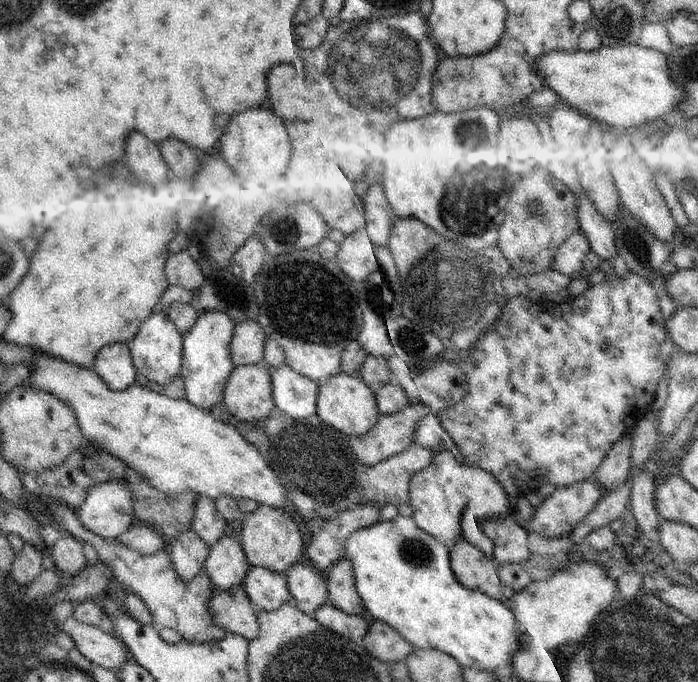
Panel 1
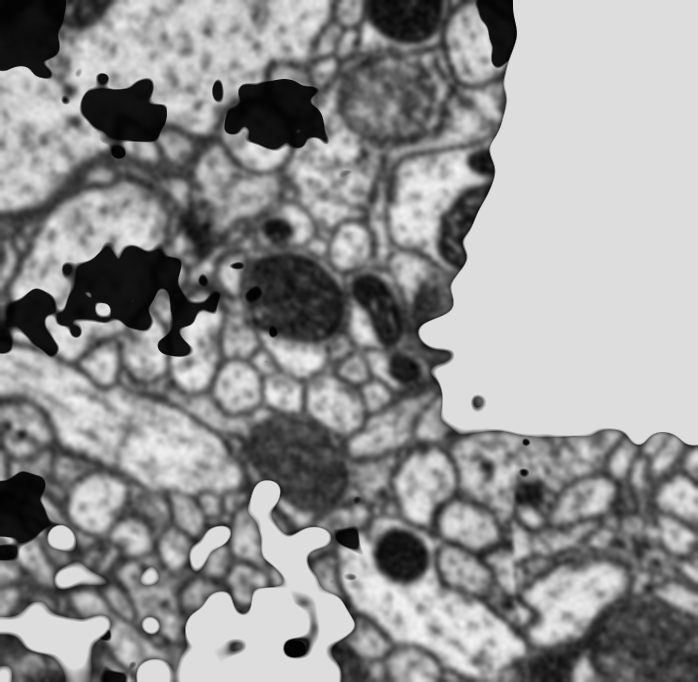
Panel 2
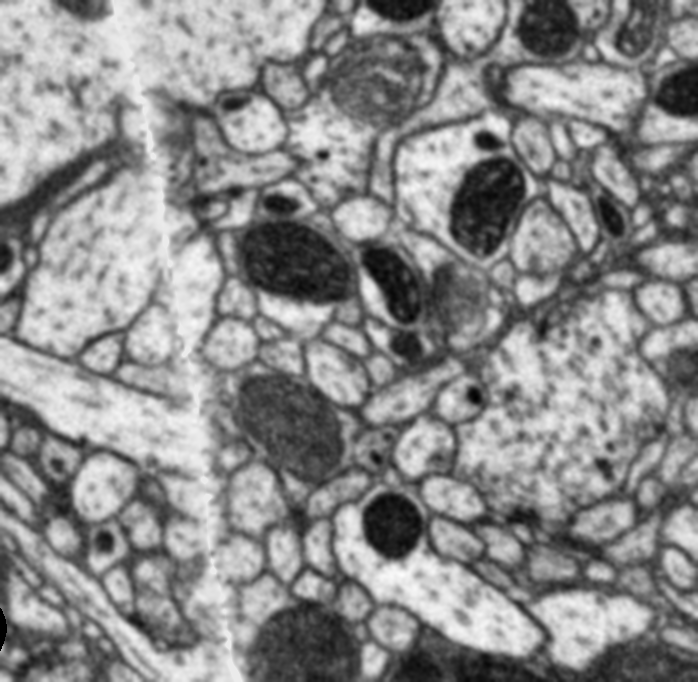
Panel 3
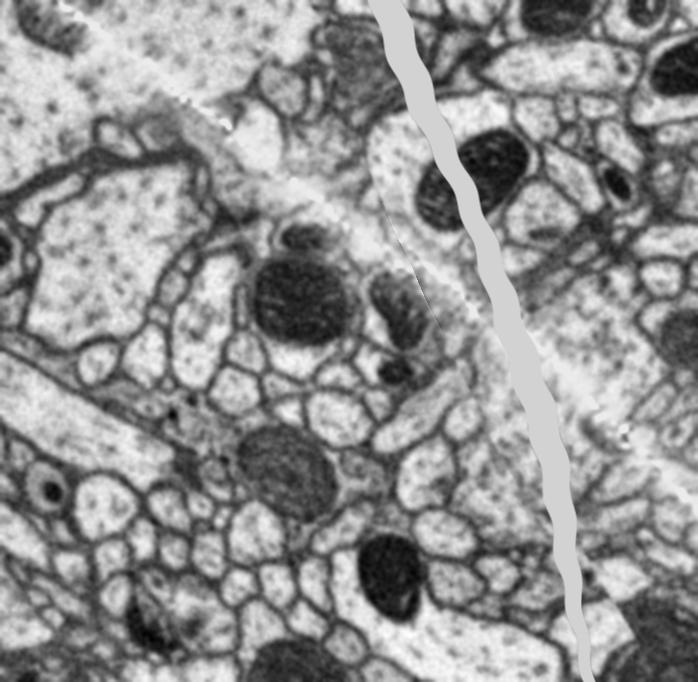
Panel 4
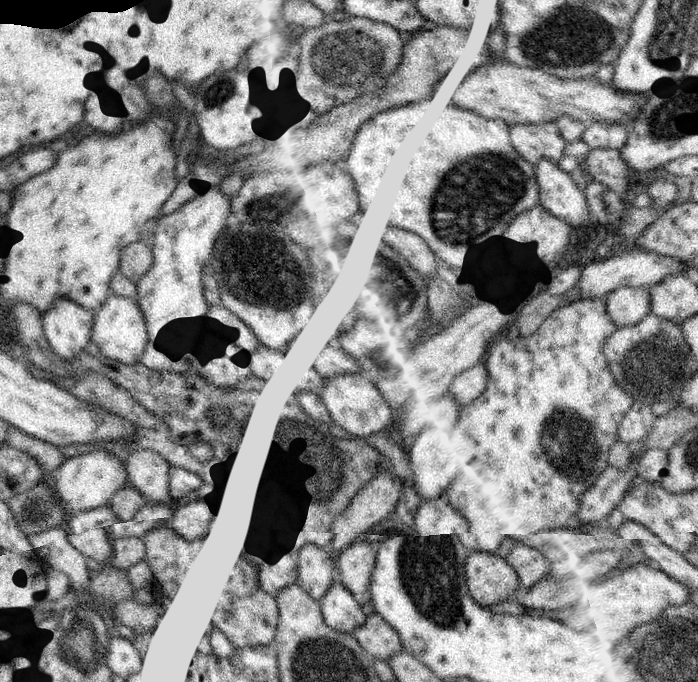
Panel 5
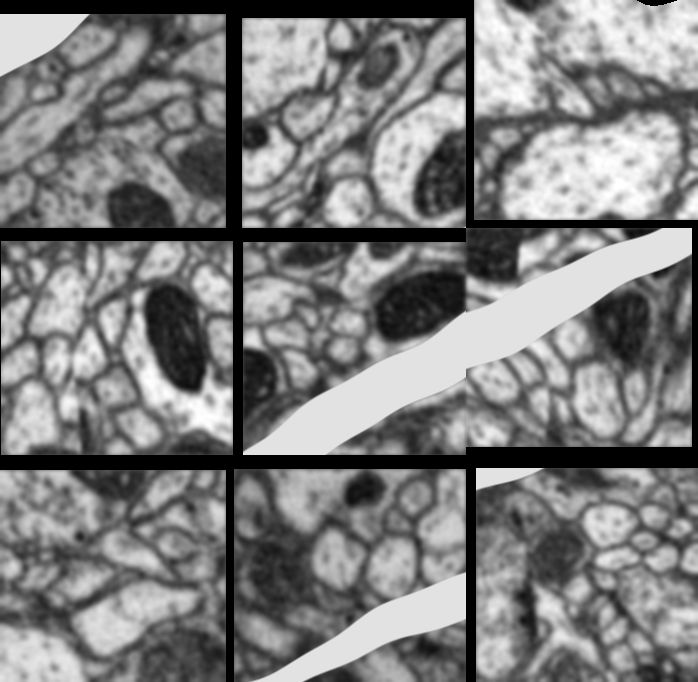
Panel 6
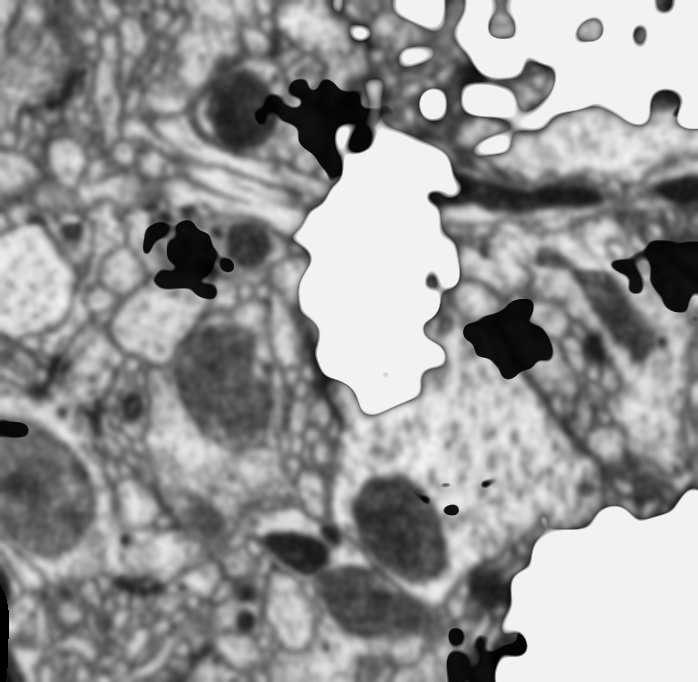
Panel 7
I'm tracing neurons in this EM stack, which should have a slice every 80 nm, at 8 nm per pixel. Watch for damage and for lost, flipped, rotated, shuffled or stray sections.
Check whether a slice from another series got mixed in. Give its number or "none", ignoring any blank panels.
7

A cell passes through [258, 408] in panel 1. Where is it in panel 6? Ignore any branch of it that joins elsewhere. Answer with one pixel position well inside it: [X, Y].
[495, 380]

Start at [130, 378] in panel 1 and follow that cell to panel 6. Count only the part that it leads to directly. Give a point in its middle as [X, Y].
[337, 561]

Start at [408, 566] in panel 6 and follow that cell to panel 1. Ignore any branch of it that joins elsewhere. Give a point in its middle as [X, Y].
[157, 349]

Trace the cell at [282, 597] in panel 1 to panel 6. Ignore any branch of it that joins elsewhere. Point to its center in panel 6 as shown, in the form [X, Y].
[21, 362]

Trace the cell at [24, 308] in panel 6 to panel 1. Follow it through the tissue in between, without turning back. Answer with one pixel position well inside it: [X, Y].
[227, 564]

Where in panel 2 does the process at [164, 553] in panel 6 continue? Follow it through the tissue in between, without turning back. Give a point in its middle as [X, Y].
[678, 539]

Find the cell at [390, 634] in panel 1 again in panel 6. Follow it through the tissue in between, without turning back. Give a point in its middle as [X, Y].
[114, 386]

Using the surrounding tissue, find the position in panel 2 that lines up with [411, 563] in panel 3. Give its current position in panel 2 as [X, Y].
[424, 600]

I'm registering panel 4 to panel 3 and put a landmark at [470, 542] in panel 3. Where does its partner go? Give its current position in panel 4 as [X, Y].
[473, 583]

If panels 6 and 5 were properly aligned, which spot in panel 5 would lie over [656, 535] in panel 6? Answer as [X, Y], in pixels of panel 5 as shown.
[149, 490]

